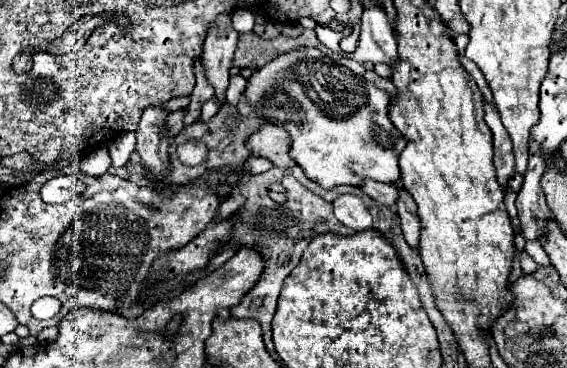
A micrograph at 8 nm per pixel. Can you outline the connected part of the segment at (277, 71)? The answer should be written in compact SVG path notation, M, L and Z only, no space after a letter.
M302 46L276 56L248 78L242 96L248 98L252 106L256 106L256 112L260 114L260 118L264 118L264 122L288 130L288 136L292 140L292 158L298 162L304 174L322 188L330 190L340 184L358 186L364 178L392 184L400 178L398 156L404 150L406 140L388 120L390 94L372 86L362 76L356 76L352 70L346 70L344 66L336 64L318 48Z

